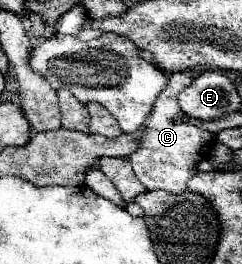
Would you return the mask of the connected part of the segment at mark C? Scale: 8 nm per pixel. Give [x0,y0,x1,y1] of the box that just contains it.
[128,71,214,195]

